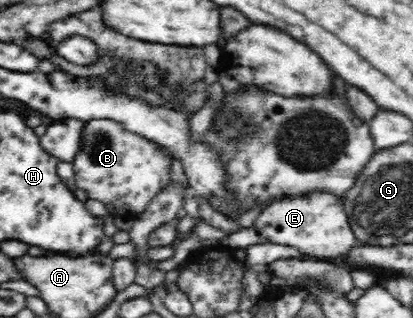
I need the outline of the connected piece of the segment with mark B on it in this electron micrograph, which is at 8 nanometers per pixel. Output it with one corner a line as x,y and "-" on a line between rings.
93,119
83,123
81,143
73,159
75,184
100,200
112,218
132,222
148,203
170,182
173,158
154,141
129,132
120,122
111,119

